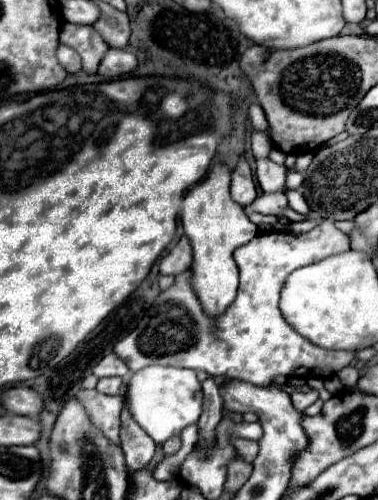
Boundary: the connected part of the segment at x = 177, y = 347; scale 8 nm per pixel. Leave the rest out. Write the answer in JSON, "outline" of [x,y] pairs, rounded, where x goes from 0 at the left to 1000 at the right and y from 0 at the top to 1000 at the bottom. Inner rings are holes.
{"outline":[[[849,442],[833,458],[802,470],[770,470],[759,462],[685,466],[616,510],[638,546],[638,566],[627,598],[590,634],[558,638],[537,626],[532,606],[500,570],[495,542],[463,554],[463,570],[410,598],[368,650],[307,686],[299,702],[347,742],[368,742],[389,730],[452,730],[532,738],[563,754],[601,750],[606,758],[632,758],[690,774],[712,770],[728,750],[881,750],[918,734],[939,706],[870,702],[796,674],[754,642],[738,618],[738,594],[770,542],[923,498],[923,470],[897,462],[876,442]]]}

